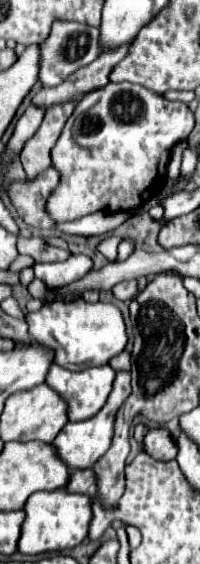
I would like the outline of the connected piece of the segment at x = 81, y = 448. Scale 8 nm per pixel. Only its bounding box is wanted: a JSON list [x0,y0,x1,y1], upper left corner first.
[52,370,130,468]

